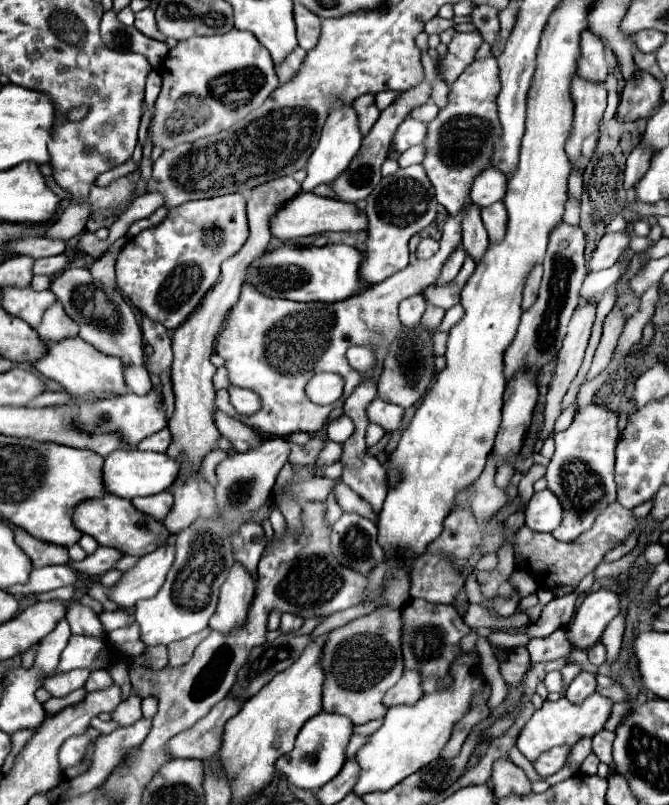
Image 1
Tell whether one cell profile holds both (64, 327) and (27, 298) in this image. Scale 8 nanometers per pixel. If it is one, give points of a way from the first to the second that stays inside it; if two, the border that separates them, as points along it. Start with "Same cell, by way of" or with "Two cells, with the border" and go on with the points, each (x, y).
Two cells, with the border (36, 329), (42, 323), (43, 317), (45, 316), (45, 313), (50, 309), (50, 306), (53, 306), (57, 301)

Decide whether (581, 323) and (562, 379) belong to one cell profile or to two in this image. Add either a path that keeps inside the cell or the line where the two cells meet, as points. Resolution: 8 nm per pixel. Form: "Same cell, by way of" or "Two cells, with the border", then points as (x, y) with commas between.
Same cell, by way of (571, 351)

